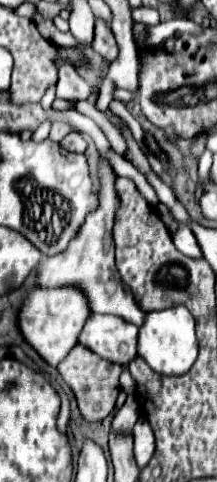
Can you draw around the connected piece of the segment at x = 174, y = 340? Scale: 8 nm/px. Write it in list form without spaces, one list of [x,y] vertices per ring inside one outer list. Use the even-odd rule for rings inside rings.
[[[176,305],[146,315],[138,331],[138,355],[162,375],[184,375],[198,357],[198,341],[194,333],[194,317],[184,305]]]

